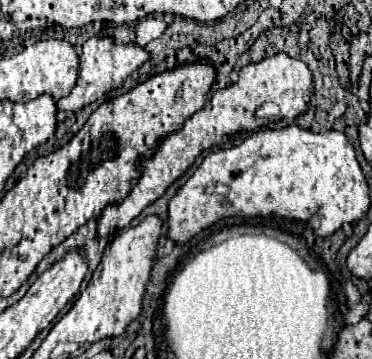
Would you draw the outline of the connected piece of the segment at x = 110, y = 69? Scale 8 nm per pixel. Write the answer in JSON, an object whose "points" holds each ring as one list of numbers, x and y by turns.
{"points":[[88,38,82,44,82,52,80,52,80,66,78,66,78,80,76,86,72,88,72,92,66,98,60,98,56,102,58,110,66,110,66,112,78,112,80,108,88,106,90,102,96,102,98,98,106,96,110,90,120,88,120,84,134,72,138,70,146,60,150,58,150,54,136,46,136,44,116,44,112,38]]}

